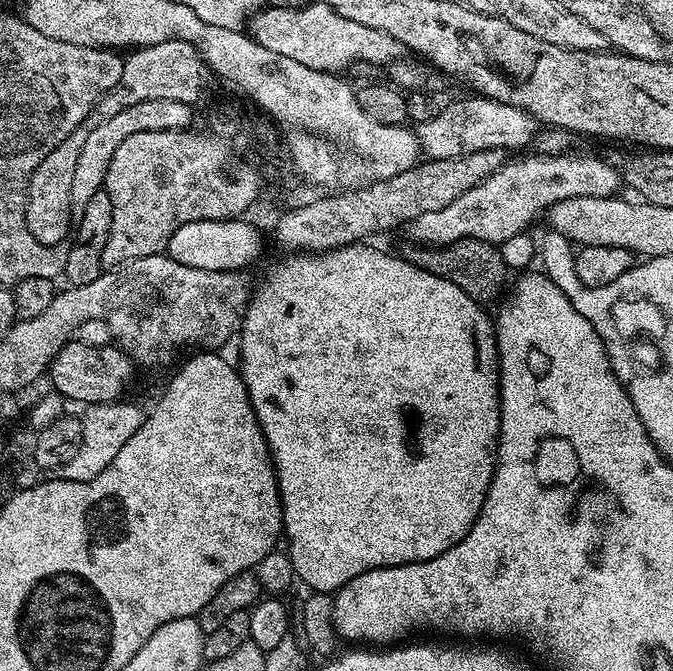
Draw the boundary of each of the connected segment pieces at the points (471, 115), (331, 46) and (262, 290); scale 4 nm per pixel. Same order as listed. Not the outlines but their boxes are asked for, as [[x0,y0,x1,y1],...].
[[414,94,538,160],[250,2,406,74],[238,242,500,594]]

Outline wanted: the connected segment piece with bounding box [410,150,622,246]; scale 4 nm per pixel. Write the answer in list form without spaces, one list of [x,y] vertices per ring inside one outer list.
[[[569,150],[553,156],[520,154],[517,160],[509,159],[486,179],[478,182],[442,210],[430,210],[411,221],[412,236],[420,246],[443,246],[459,240],[481,240],[504,246],[507,240],[515,241],[536,219],[543,217],[554,202],[566,198],[602,198],[615,196],[621,190],[622,176],[612,169],[608,160],[592,152]]]

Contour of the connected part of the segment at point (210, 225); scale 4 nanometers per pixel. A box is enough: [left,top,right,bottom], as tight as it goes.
[166,219,264,272]

